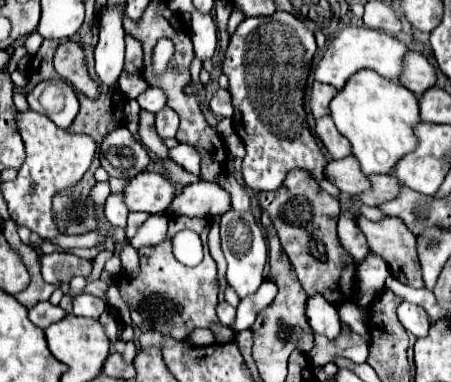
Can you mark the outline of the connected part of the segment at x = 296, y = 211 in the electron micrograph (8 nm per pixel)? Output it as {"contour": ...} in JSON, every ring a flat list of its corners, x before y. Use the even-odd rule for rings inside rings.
{"contour":[[292,169,278,191,260,193,258,203,270,213,270,219,278,231,282,247,292,259,292,267,308,295,320,293,330,303,350,301,355,294,356,263,340,247,336,235,336,223,340,215,338,199,330,197,304,169]]}

